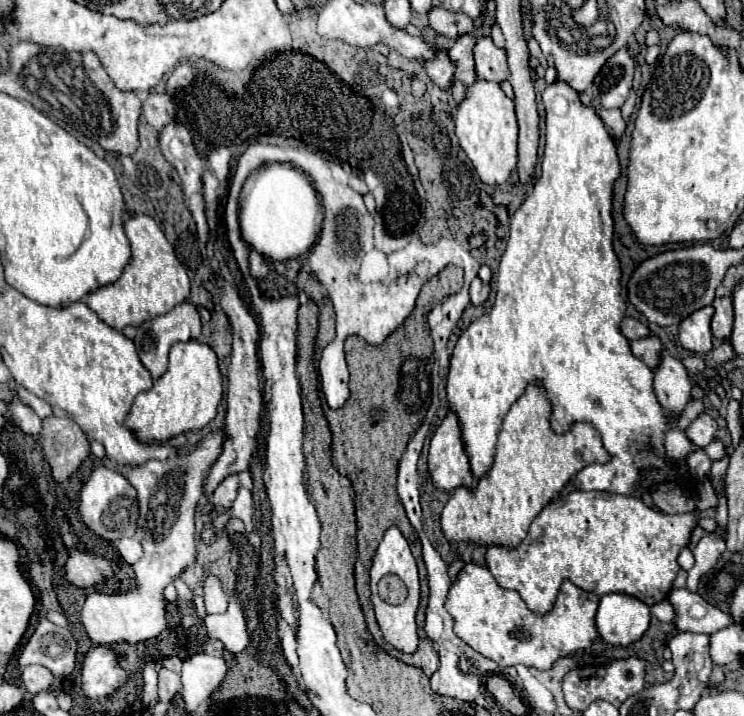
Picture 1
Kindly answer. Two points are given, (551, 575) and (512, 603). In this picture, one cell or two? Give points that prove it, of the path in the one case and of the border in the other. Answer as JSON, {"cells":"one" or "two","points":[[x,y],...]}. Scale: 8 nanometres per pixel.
{"cells":"two","points":[[496,581],[502,588],[518,592],[531,611],[538,614],[548,612]]}

